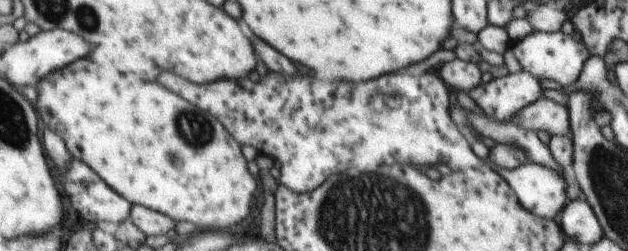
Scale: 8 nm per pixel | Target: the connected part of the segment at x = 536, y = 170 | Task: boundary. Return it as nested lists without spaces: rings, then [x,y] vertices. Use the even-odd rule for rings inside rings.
[[[525,161],[511,170],[504,168],[498,170],[500,175],[503,175],[504,179],[507,179],[507,182],[511,185],[521,206],[524,206],[533,214],[541,218],[557,219],[558,213],[567,205],[566,181],[562,179],[562,175],[558,175],[554,171],[554,168],[547,168],[542,164]]]

